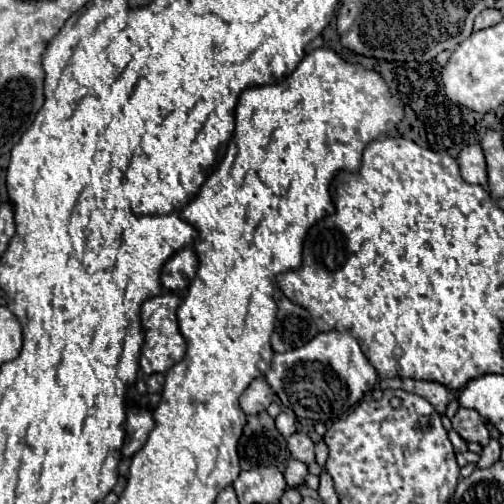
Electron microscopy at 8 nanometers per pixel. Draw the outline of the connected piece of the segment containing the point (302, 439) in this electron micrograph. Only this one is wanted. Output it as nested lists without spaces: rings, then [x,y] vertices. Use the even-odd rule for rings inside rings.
[[[295,431],[287,437],[287,445],[291,451],[291,457],[303,461],[303,463],[313,463],[315,461],[315,453],[313,453],[313,441],[309,439],[307,433],[303,431]]]

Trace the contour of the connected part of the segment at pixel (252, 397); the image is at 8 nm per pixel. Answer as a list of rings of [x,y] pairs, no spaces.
[[[257,377],[239,397],[239,405],[245,415],[255,415],[265,411],[273,401],[273,391],[263,377]]]

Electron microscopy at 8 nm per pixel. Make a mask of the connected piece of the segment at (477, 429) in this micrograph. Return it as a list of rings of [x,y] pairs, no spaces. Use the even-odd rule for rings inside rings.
[[[459,407],[459,411],[451,419],[451,423],[453,423],[453,429],[465,441],[481,443],[481,447],[485,447],[489,443],[491,435],[489,435],[489,429],[485,425],[485,419],[475,409],[463,409],[463,407]]]

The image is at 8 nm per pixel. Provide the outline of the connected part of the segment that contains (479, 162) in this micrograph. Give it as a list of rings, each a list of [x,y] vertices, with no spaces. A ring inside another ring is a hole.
[[[467,145],[459,151],[457,163],[461,169],[461,177],[467,183],[477,183],[487,189],[487,171],[485,171],[485,157],[479,145]]]

